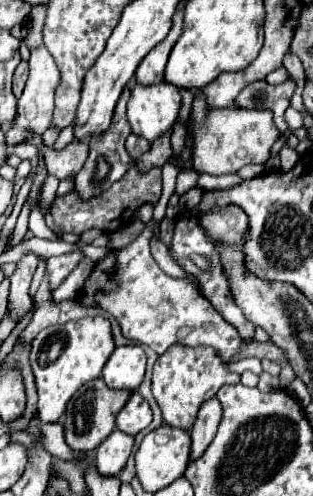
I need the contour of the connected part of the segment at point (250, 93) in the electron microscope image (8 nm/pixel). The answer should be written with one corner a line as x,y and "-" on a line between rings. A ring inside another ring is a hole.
289,76
283,84
271,86
265,80
257,80
251,82
249,86
245,86
239,96
235,98
233,106
235,108
253,108
253,110
271,110
275,114
275,122
277,128
281,132
285,132
285,110
289,108
291,96
295,92
295,80

